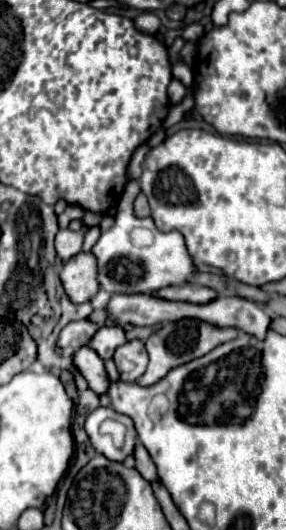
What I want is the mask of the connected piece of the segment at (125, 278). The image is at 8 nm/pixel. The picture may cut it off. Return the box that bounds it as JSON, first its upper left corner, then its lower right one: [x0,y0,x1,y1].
[92,180,194,294]

